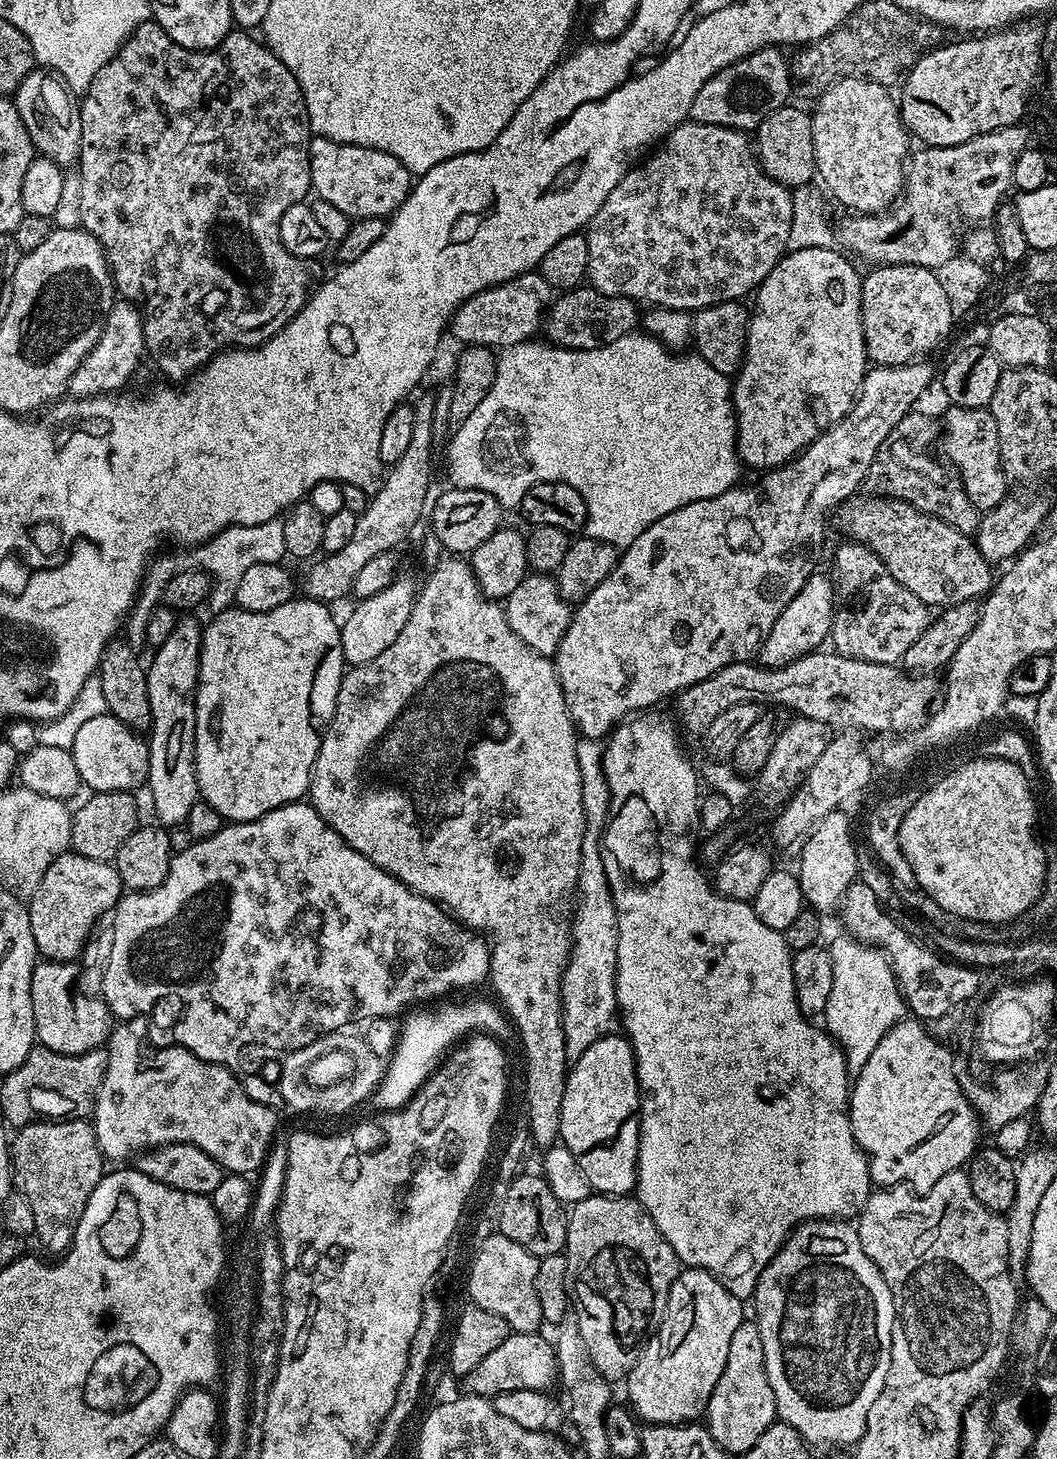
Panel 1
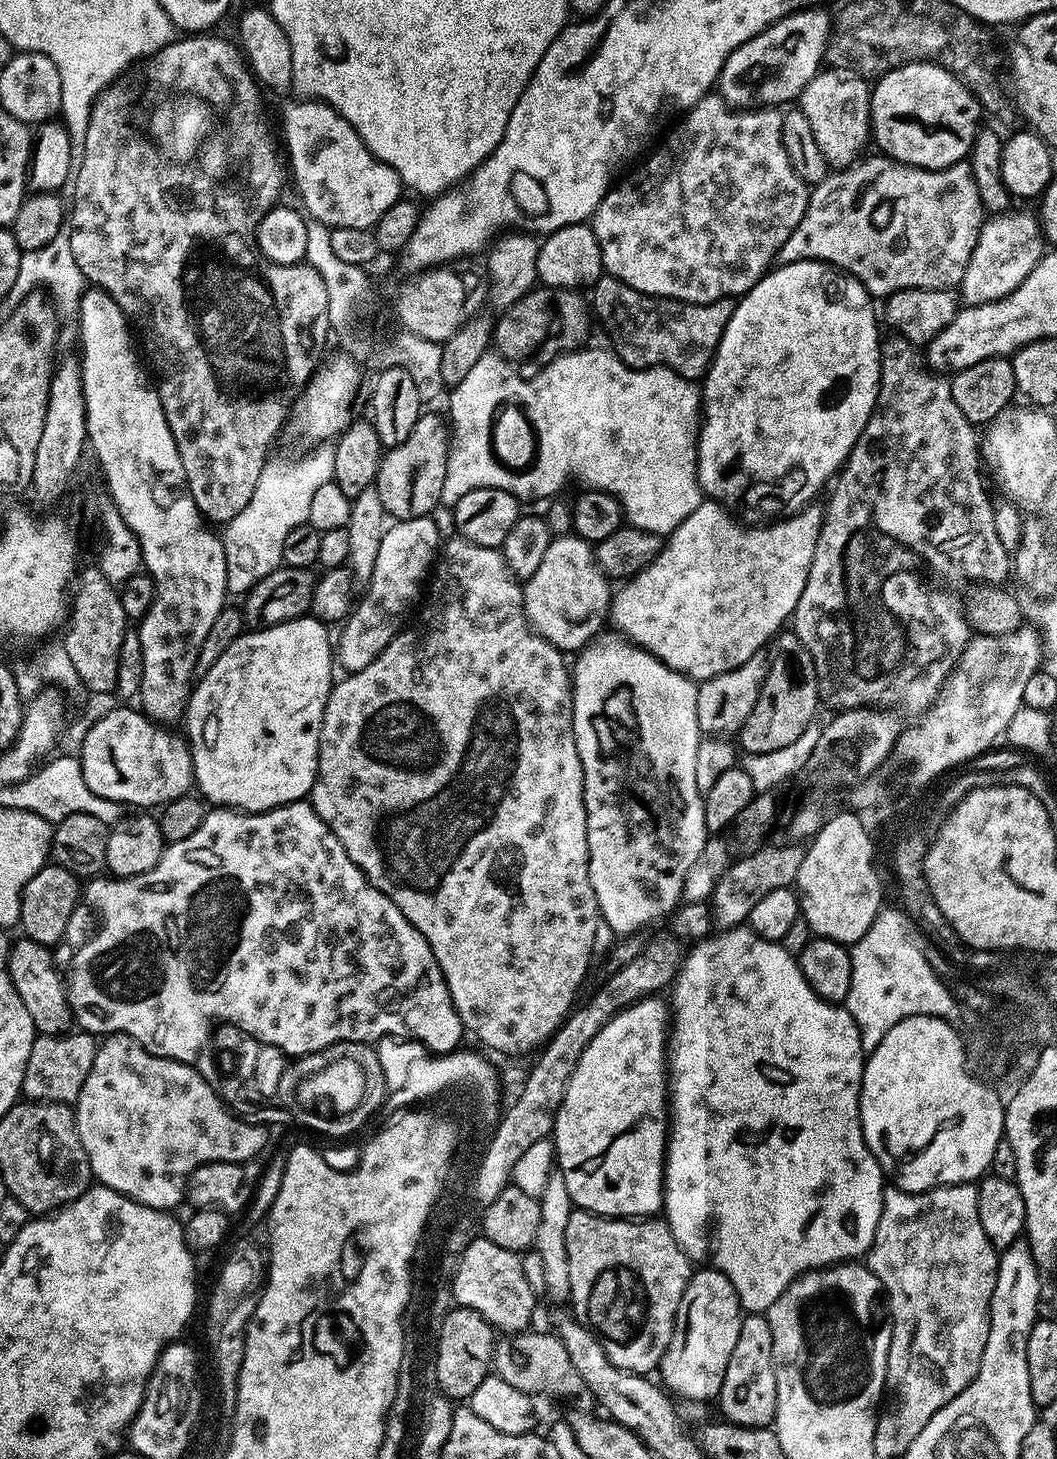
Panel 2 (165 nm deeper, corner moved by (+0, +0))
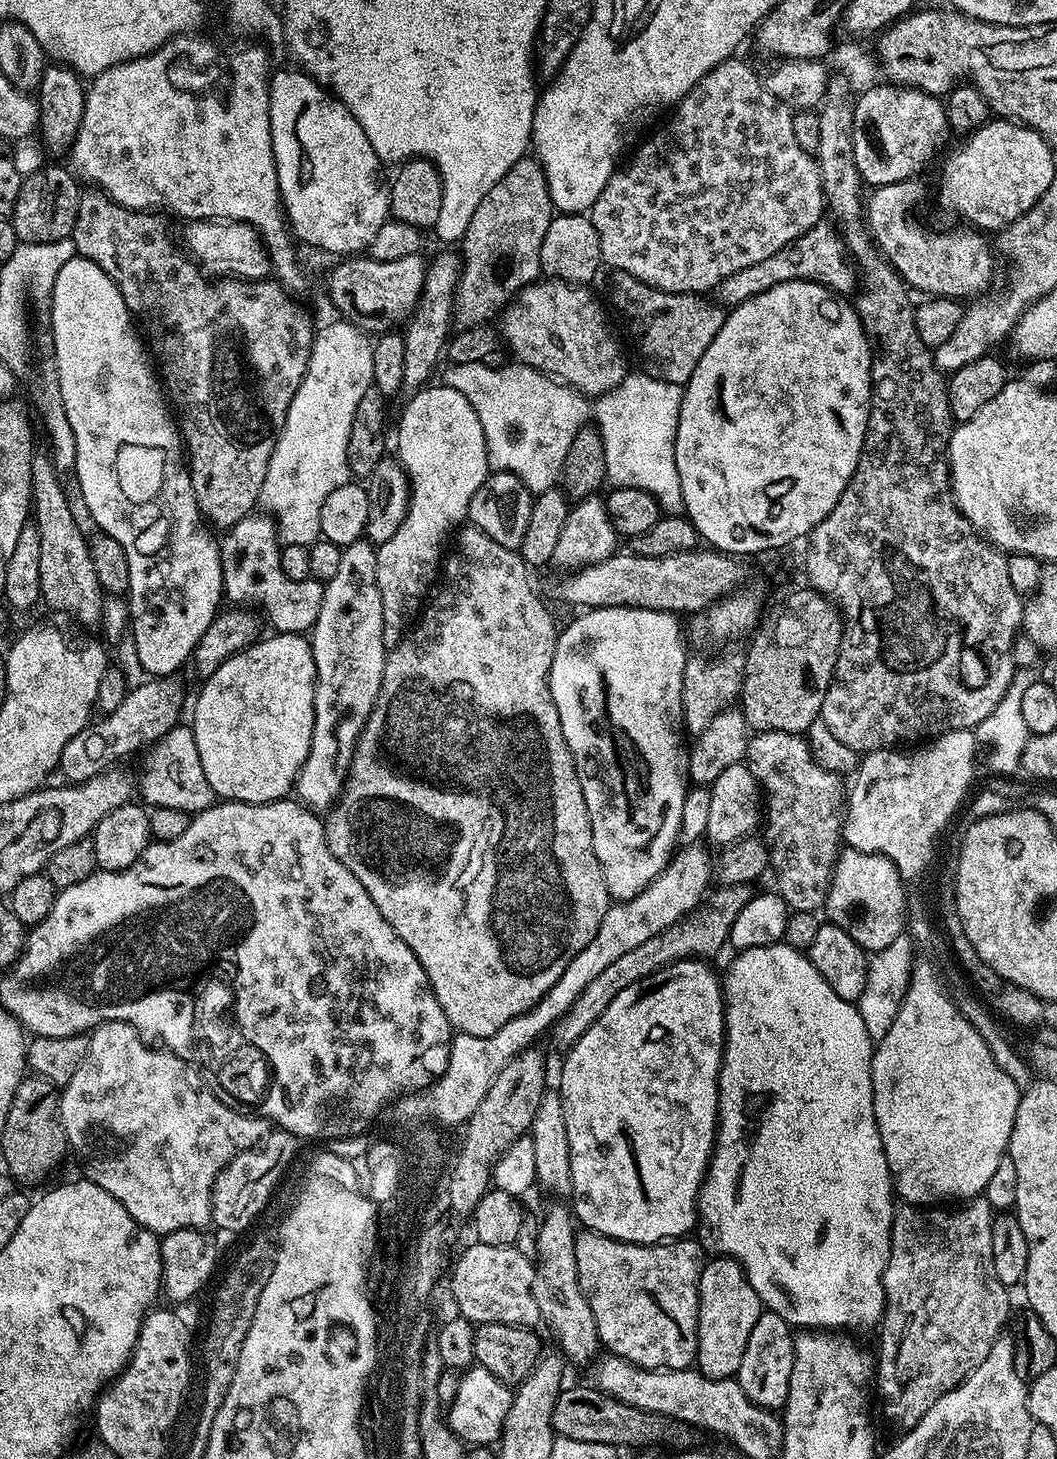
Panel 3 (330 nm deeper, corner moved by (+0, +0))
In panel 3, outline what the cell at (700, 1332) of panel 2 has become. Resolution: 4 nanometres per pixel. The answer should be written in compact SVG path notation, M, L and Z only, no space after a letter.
M716 1256L700 1270L700 1305L698 1306L698 1342L695 1367L711 1380L731 1380L742 1366L742 1354L746 1354L746 1342L750 1342L750 1330L758 1322L762 1305L754 1286L746 1278L744 1268L730 1256Z

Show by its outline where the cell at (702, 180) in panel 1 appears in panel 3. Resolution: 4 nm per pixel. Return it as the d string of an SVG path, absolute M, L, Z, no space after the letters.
M733 58L731 60L723 60L718 66L714 66L714 70L710 70L705 74L701 80L692 87L691 90L686 93L683 98L678 101L671 109L670 117L672 121L669 122L665 128L660 128L644 145L641 143L639 147L635 149L636 157L629 162L628 165L617 167L613 172L612 177L606 182L606 186L602 190L602 194L598 194L598 198L593 202L590 209L590 219L594 230L598 230L598 242L600 243L600 259L605 265L609 264L609 269L625 272L626 274L634 274L634 278L638 278L644 284L648 284L651 288L657 288L663 292L687 292L689 294L706 294L707 291L719 289L720 284L726 278L730 278L730 274L738 274L738 270L746 270L746 266L754 266L754 262L766 262L766 258L770 258L770 254L778 254L778 250L782 250L782 246L786 246L790 242L794 242L802 234L806 234L806 230L810 230L815 224L821 223L823 212L826 212L826 197L822 190L822 174L820 173L820 167L816 161L815 155L806 150L802 150L802 146L798 146L798 142L794 139L794 122L792 117L794 115L793 109L789 108L787 104L784 104L778 98L774 98L774 94L770 94L770 90L766 90L763 79L759 75L755 76L752 73L752 68L748 64L743 64L740 58Z

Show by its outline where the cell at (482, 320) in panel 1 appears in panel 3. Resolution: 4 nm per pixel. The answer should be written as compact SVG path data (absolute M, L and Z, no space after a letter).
M417 254L398 258L394 262L382 262L371 258L344 258L332 272L328 280L327 299L332 301L337 313L349 324L361 330L371 330L383 334L396 323L407 321L416 304L420 301L420 291L424 285L426 260Z

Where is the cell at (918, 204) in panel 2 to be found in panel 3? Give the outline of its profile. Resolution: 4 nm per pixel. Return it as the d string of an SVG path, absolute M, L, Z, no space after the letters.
M827 222L815 224L813 228L806 230L806 234L782 246L778 254L770 254L766 262L754 262L754 266L746 266L746 270L730 274L730 278L723 280L719 286L719 303L729 309L737 308L743 300L754 298L787 280L809 280L825 284L837 294L848 294L848 291L851 293L858 284L858 268L850 259L850 253L841 233L831 223L829 224Z

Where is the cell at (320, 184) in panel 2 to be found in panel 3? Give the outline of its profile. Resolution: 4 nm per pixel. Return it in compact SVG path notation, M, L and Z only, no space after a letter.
M307 72L271 73L268 81L270 94L270 134L272 153L276 159L276 173L280 187L280 199L284 201L284 211L291 231L301 245L321 248L333 252L336 258L348 258L371 249L374 234L390 219L388 210L389 181L380 173L382 161L374 154L366 130L358 126L354 114L336 99L324 85L312 79Z

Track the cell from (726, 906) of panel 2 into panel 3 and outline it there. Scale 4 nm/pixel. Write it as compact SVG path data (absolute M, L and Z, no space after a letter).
M725 885L715 889L707 899L700 911L690 914L680 921L679 924L672 924L666 931L642 942L635 950L622 954L613 965L606 966L600 974L582 990L582 994L575 999L562 1017L557 1018L556 1023L550 1029L552 1044L561 1050L567 1050L576 1044L582 1036L594 1024L594 1022L605 1012L606 1006L625 989L644 977L657 972L674 961L710 958L708 956L716 953L722 946L725 947L729 936L730 926L738 916L746 902L752 899L753 889L749 885Z

